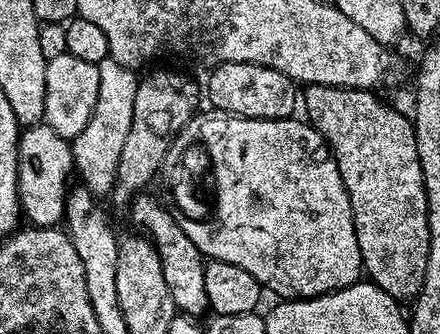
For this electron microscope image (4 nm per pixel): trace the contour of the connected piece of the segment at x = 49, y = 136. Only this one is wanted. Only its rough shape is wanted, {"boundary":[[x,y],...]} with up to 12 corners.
{"boundary":[[47,123],[23,128],[23,218],[54,227],[74,175],[72,145]]}

